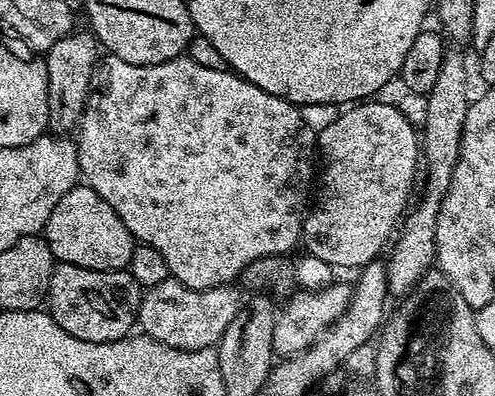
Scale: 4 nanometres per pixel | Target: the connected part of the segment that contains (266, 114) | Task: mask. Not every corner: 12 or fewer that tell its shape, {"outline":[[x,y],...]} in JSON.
{"outline":[[188,57],[93,70],[80,174],[200,291],[298,246],[315,131]]}

